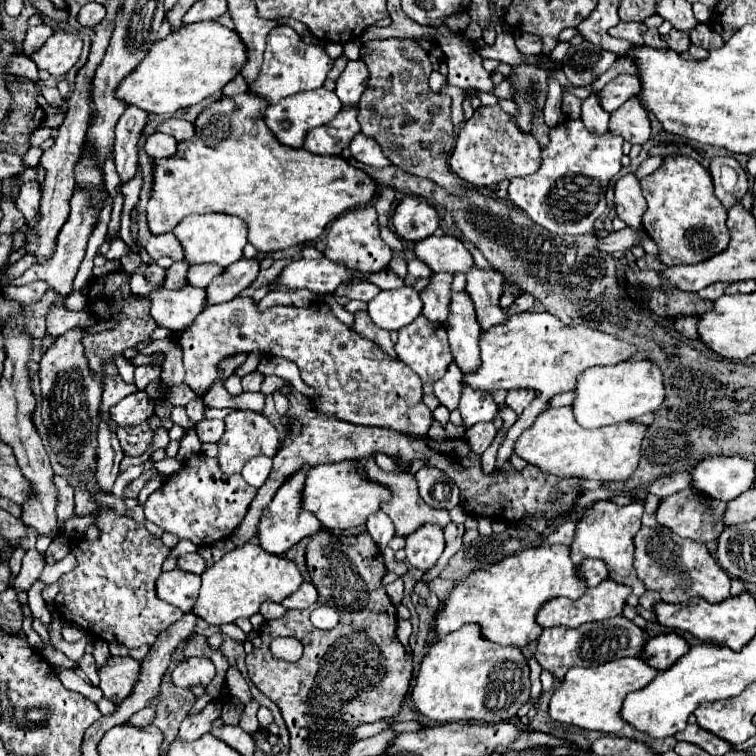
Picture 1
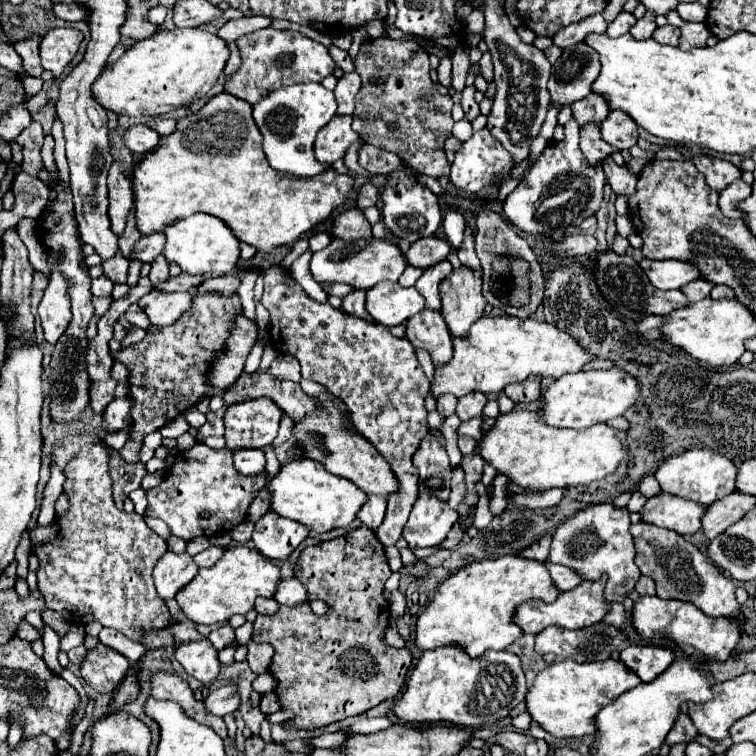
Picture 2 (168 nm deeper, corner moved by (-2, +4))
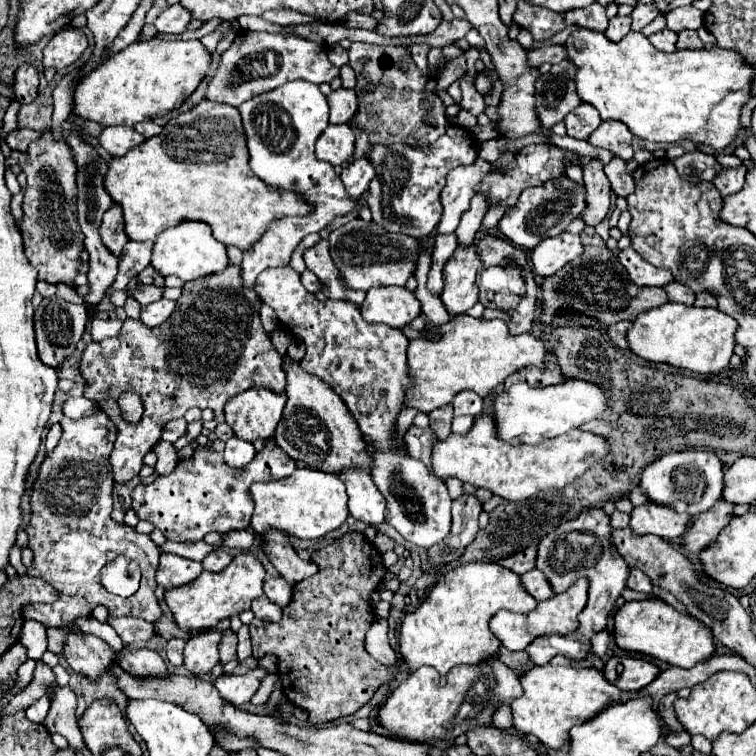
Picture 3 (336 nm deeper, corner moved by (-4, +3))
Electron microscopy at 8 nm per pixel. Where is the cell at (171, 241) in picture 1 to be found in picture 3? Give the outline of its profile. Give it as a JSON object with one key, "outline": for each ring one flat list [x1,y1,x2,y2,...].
{"outline":[[129,241,123,247,123,253,119,255,119,273,115,277,111,291,125,289,133,275,139,275,145,267,149,267,151,253,153,253,153,241,143,241,143,243]]}

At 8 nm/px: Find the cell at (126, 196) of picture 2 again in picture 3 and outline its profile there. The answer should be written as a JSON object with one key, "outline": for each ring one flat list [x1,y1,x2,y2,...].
{"outline":[[113,203,113,207,109,207,107,213,103,215,101,237,103,237,103,243,107,245,107,249,119,257,125,243,129,241,125,227,123,227,123,209,119,207,119,203]]}

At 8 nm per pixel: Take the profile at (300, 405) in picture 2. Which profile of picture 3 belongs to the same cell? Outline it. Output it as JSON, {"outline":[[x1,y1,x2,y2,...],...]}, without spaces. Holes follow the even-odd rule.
{"outline":[[231,265,219,275,187,281,167,323,149,329,141,321,127,319,119,337,87,345,81,357,81,375,87,381,85,397,95,399,119,427,119,439,109,459,117,483,139,475,145,453,161,439,163,425,183,417,187,409,211,407,215,421,221,423,225,421,223,407,227,399,247,389,265,387,275,393,285,393,287,379,281,355,263,331,259,305,259,295,255,291,243,291,239,267],[125,391,135,391,143,399,145,411,139,423,127,423,121,417,117,401]]}

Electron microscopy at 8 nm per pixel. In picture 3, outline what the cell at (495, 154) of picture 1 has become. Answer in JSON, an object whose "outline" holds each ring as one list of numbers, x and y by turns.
{"outline":[[477,157,471,165,459,165,447,175,447,185,441,191,443,219,439,221,437,233,449,235,457,229,461,213,467,211,471,197,475,195,481,181,491,173,491,163]]}

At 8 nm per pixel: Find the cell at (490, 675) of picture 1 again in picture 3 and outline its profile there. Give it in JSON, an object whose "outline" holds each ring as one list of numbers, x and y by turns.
{"outline":[[491,659,491,661,481,661,475,665,457,665,447,673,447,683,443,685,439,679,439,671,435,667,419,667,413,671,405,683,401,683,393,695,385,701,385,705,379,709,379,721,393,737,407,739,407,741,419,741,419,743,441,743,447,741,451,743,457,735,471,731,471,727,483,727,483,725,493,725,493,713,503,705,511,703,519,695,523,695,523,687,519,683,519,675,507,667,501,659]]}

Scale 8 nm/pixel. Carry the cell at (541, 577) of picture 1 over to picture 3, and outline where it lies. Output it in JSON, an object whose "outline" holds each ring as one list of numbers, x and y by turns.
{"outline":[[499,563,459,565,439,579,429,597,413,613,403,617,399,629,399,655,411,671,431,665,445,677,455,665,479,663,499,651,501,641,489,629,489,619,497,611,509,609,523,613,533,611,537,603,539,601,523,587,521,575]]}

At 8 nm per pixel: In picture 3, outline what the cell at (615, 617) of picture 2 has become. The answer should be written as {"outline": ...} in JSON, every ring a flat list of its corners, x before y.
{"outline":[[603,629,603,631,599,631,597,635,593,635,591,641,593,641,593,647,595,647,593,653,599,655,599,657,603,657,603,655,607,653,609,645,613,643,613,633,611,633,609,629]]}

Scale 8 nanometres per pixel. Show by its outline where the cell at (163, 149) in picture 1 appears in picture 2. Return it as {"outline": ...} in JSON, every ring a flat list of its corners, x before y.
{"outline":[[131,126,123,132,123,144,125,148,129,148,131,152,139,154,139,156,145,156,147,152,151,152,159,142,159,134,149,128,149,126]]}

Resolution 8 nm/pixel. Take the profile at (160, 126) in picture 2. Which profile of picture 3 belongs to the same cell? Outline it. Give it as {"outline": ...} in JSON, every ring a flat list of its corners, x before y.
{"outline":[[143,121,143,123,137,123,137,125,135,125,135,129,137,129,139,133,143,133,143,135,147,135,147,137,159,135,159,133,163,131,163,127,159,127,159,125,157,125,157,123,153,123,153,121]]}

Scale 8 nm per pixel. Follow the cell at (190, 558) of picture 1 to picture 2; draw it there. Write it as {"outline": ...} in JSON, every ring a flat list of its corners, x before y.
{"outline":[[211,546,211,548,203,550,203,552,199,552,197,556,193,556,193,560,197,562,197,566,211,568,211,566,215,566,215,562,217,562,221,556,223,556,223,548,219,548,219,546]]}

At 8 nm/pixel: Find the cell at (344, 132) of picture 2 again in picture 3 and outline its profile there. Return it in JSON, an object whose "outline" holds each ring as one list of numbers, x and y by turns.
{"outline":[[349,123,329,125,317,139,315,145,317,159,327,161,331,165,341,165,343,161,351,159,353,143,355,143,355,131]]}

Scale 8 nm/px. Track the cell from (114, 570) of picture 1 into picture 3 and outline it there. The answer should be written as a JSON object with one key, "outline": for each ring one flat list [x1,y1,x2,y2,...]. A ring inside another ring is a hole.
{"outline":[[97,411,97,413,83,417,83,419,77,419,77,421,65,417,61,421,61,427,63,427,63,435,59,439,59,445,55,447,53,453,49,453,45,457,41,471,39,471,39,477,37,477,37,483,33,485,31,521,29,521,29,527,25,529,29,535,29,549,35,555,31,567,27,569,27,575,45,579,49,585,53,585,57,589,59,597,55,603,51,604,25,605,23,615,25,615,25,619,35,619,47,627,65,627,65,625,75,623,81,617,89,617,97,605,103,605,103,607,107,607,111,617,131,615,131,617,141,617,145,621,155,623,163,615,159,601,155,597,155,587,157,587,155,571,159,565,161,549,149,535,135,531,135,527,131,527,131,525,117,523,111,517,111,511,113,511,113,475,111,475,111,467,109,467,109,455,113,451,113,445,115,445,119,431,105,411],[119,555,125,555,127,559,137,561,141,567,141,573,143,573,141,587,131,597,113,595,101,583,101,569,109,561,115,561]]}

